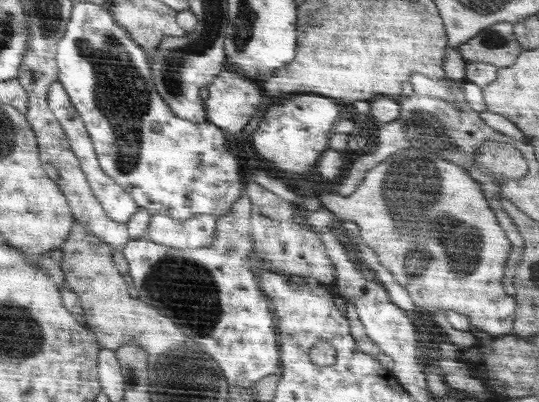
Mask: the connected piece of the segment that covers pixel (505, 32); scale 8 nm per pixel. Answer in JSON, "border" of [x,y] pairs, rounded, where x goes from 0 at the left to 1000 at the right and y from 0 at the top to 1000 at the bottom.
{"border":[[[933,55],[891,77],[879,97],[855,109],[848,132],[866,154],[898,154],[928,172],[950,164],[970,127],[955,90],[954,60]]]}

